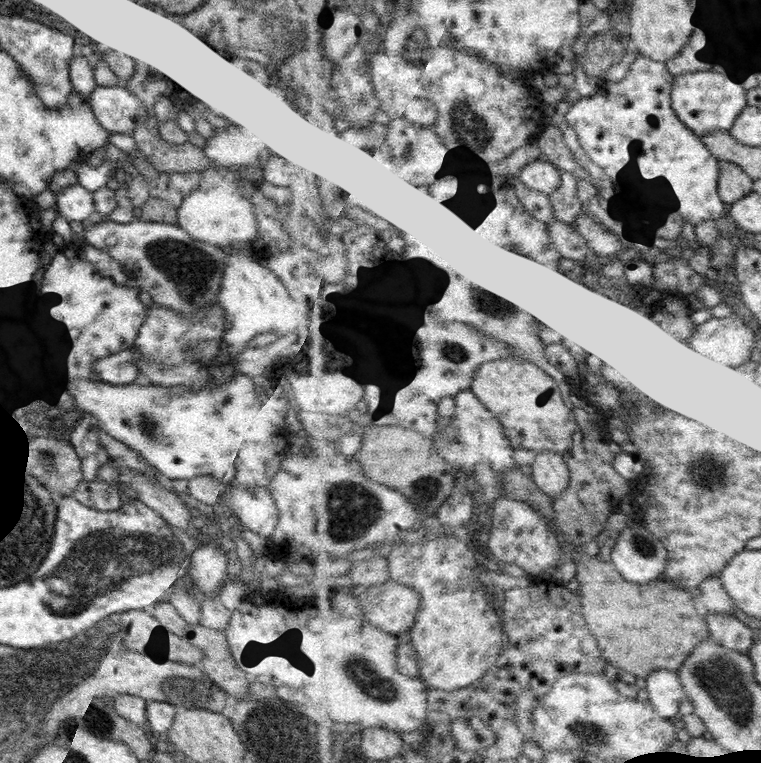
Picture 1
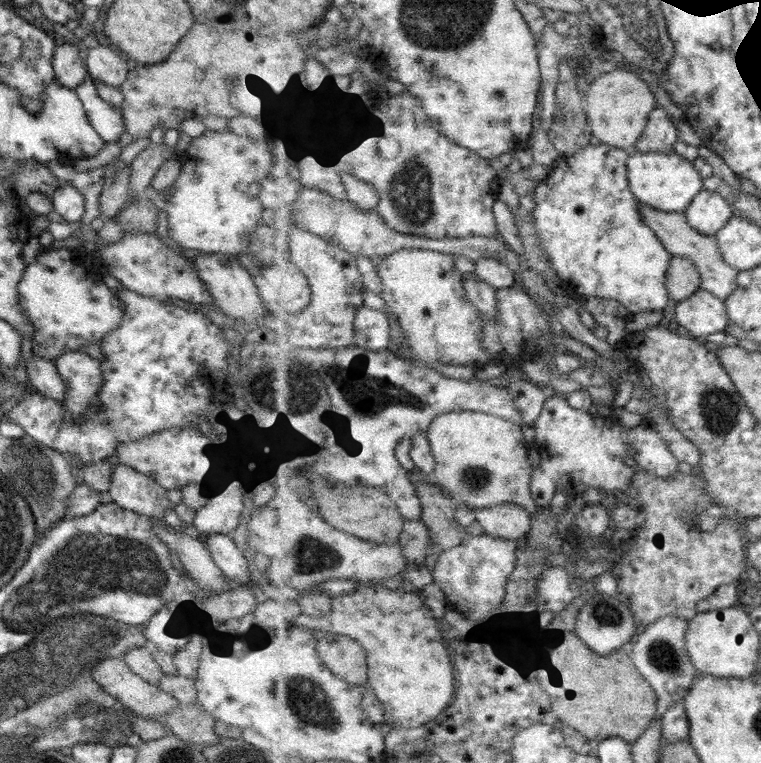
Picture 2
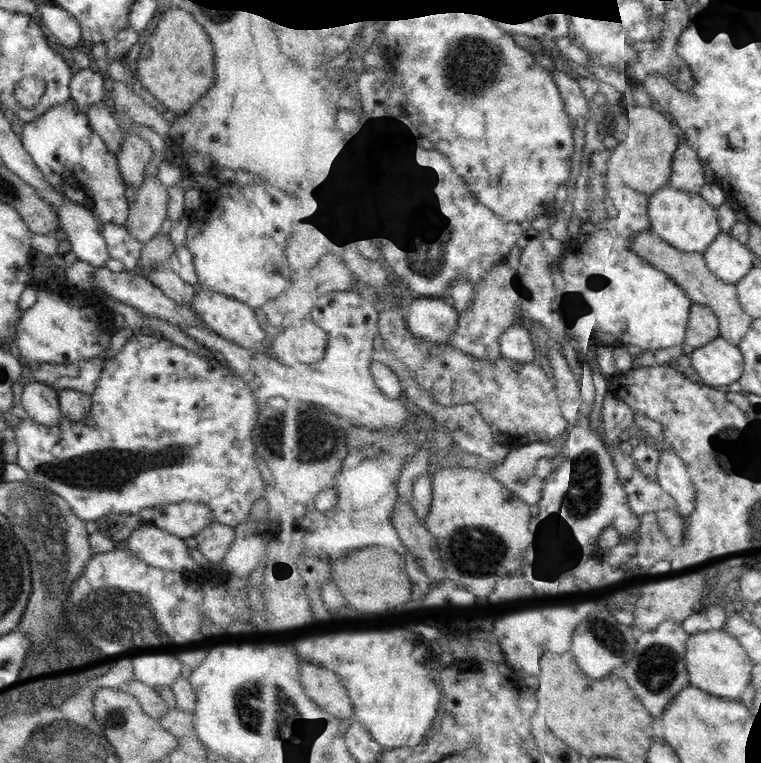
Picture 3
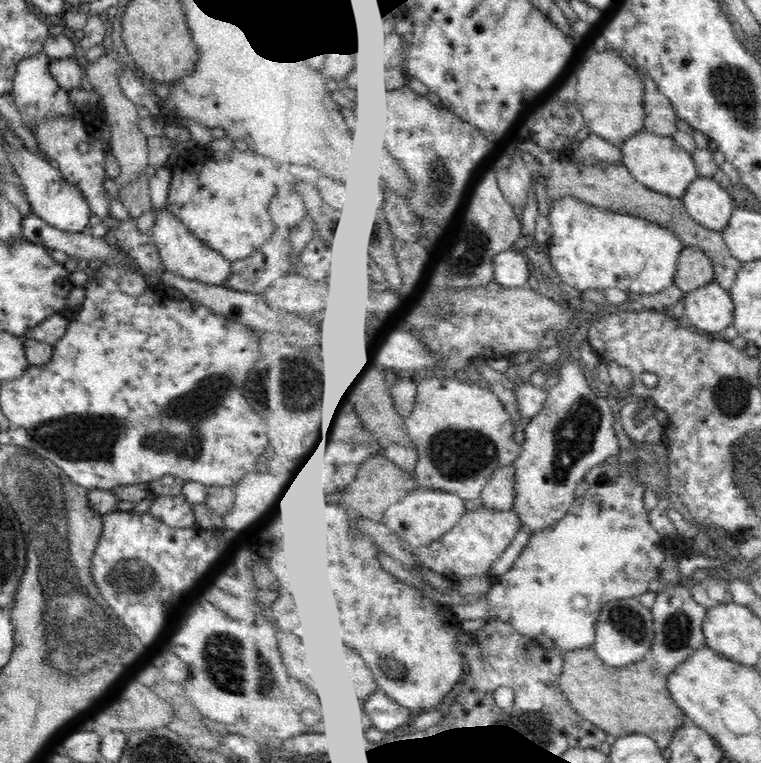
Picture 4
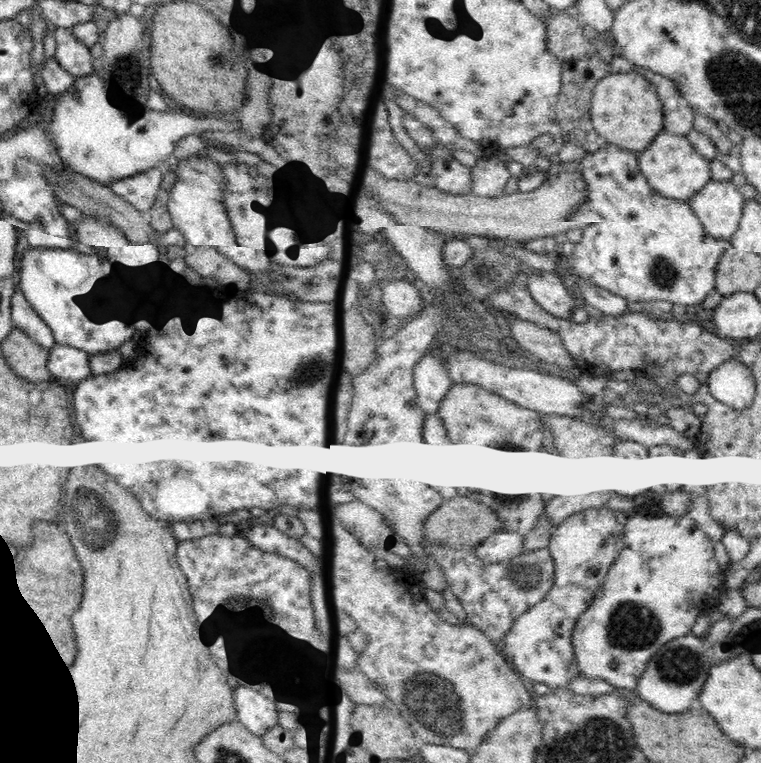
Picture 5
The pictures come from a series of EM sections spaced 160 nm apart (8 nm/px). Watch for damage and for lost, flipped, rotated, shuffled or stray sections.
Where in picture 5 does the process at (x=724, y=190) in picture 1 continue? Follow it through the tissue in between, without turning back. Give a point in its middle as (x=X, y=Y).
(x=742, y=270)

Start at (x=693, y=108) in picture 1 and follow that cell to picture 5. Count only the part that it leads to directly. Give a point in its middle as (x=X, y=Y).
(x=671, y=165)

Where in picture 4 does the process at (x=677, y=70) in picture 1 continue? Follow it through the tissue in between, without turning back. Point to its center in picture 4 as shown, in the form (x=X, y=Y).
(x=660, y=116)

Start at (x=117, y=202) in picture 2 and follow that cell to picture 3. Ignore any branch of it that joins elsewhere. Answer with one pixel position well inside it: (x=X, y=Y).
(x=149, y=211)

